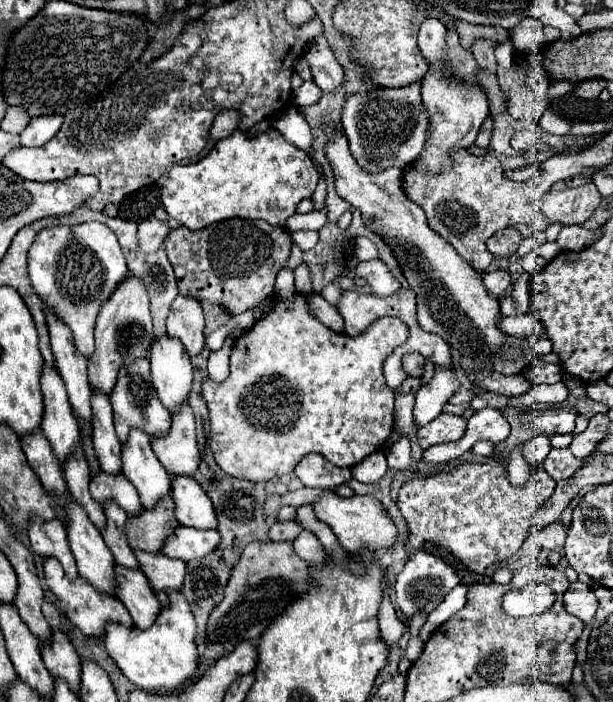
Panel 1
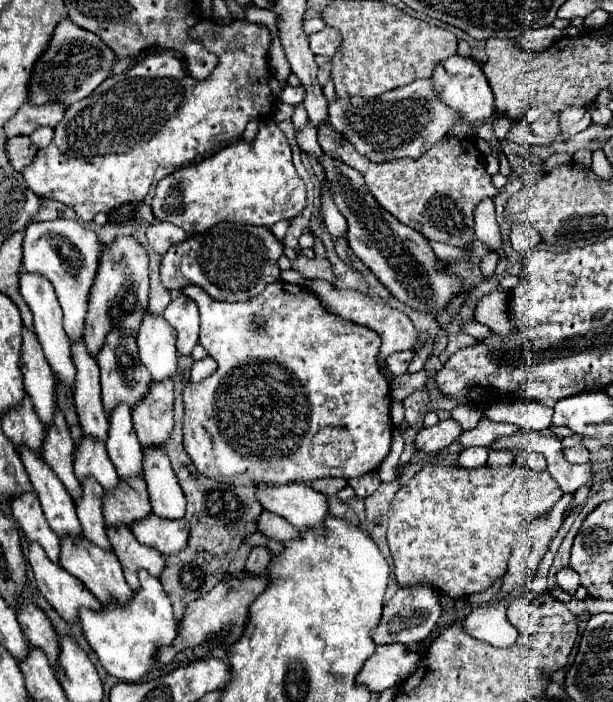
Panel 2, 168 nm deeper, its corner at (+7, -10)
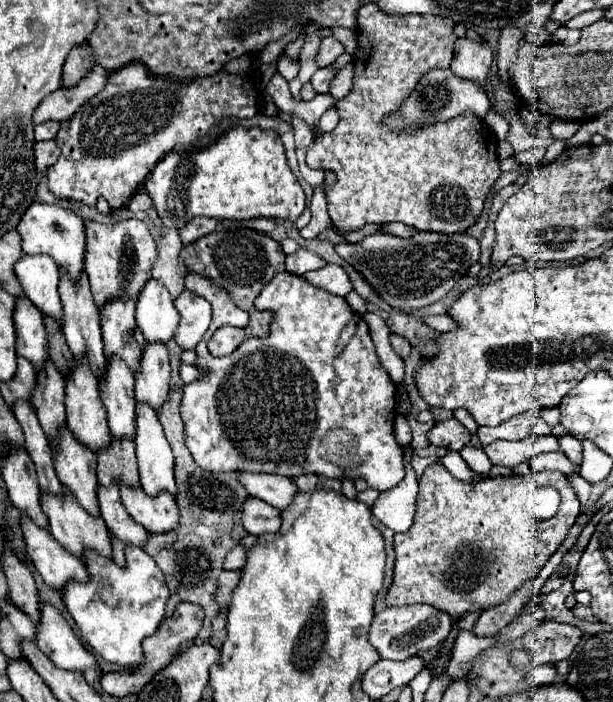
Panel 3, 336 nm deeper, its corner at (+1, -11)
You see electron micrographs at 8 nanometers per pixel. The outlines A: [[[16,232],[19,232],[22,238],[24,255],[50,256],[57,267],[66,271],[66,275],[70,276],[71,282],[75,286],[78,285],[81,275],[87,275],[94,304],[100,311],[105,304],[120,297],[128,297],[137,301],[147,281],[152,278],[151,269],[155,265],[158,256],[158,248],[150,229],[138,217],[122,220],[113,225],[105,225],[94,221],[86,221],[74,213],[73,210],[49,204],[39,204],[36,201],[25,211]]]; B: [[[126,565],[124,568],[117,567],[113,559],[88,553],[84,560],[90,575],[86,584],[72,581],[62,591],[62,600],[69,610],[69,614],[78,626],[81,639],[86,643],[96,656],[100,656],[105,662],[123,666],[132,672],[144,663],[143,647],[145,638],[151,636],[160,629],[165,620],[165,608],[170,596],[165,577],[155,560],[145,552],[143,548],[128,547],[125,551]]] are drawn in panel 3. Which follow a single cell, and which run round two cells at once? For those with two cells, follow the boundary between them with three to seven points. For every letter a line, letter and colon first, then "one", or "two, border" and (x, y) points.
A: two, border (86, 221), (84, 247), (84, 273)
B: one

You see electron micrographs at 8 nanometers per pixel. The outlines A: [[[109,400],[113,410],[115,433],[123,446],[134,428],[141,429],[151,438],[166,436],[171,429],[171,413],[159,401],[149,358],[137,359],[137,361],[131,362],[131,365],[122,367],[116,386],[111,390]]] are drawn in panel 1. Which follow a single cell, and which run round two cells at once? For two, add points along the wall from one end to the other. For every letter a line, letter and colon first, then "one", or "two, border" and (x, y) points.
A: one

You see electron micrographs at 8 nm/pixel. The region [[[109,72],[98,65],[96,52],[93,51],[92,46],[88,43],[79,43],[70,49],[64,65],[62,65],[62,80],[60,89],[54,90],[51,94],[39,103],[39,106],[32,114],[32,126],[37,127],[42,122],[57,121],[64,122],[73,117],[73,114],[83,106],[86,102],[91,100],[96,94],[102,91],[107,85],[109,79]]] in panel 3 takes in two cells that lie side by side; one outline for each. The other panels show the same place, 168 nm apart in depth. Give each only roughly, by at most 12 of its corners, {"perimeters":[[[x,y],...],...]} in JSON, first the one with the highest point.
{"perimeters":[[[88,42],[70,49],[62,65],[60,89],[79,84],[96,65]],[[96,65],[79,84],[48,94],[32,126],[64,122],[102,91],[109,72]]]}

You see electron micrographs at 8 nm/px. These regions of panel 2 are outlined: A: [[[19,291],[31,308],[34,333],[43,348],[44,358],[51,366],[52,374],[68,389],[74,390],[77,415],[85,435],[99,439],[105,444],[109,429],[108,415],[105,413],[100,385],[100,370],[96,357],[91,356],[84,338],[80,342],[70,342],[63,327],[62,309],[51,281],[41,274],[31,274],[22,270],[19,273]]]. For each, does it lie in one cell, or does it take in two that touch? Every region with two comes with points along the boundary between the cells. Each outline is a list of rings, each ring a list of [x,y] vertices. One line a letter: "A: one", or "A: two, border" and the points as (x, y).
A: two, border (71, 342), (70, 357), (75, 371), (73, 388)

